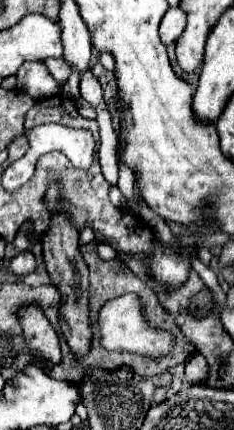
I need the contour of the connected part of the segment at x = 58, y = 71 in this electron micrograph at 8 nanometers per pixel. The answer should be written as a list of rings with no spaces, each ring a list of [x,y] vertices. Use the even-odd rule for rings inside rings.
[[[49,59],[45,65],[49,67],[51,75],[53,75],[53,77],[55,77],[55,79],[57,79],[61,85],[65,85],[65,81],[67,81],[67,77],[69,77],[69,71],[67,71],[67,67],[65,67],[63,63],[55,61],[55,59]]]

